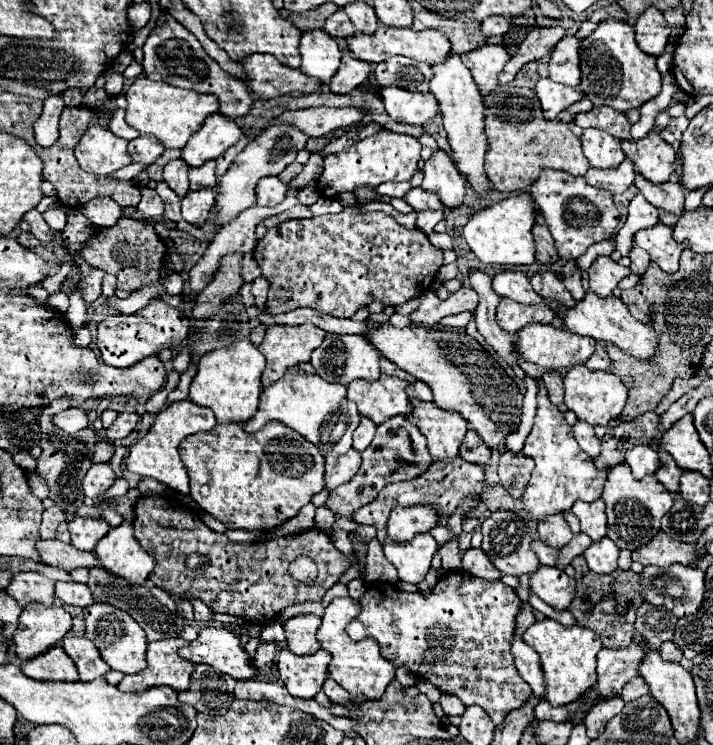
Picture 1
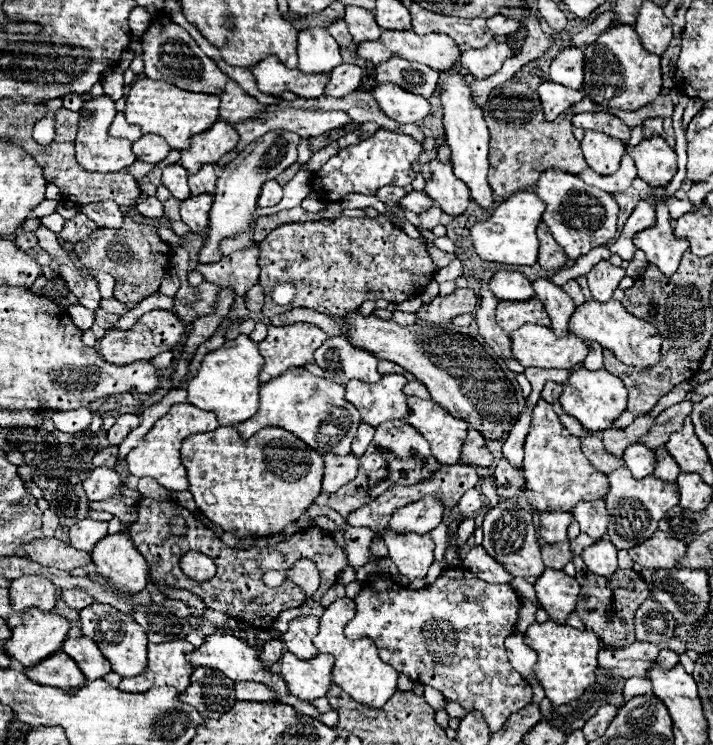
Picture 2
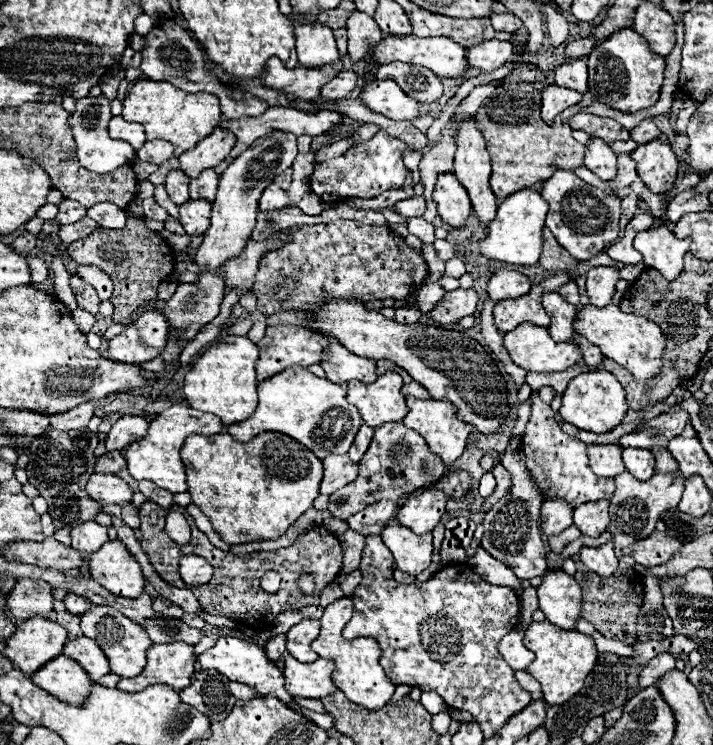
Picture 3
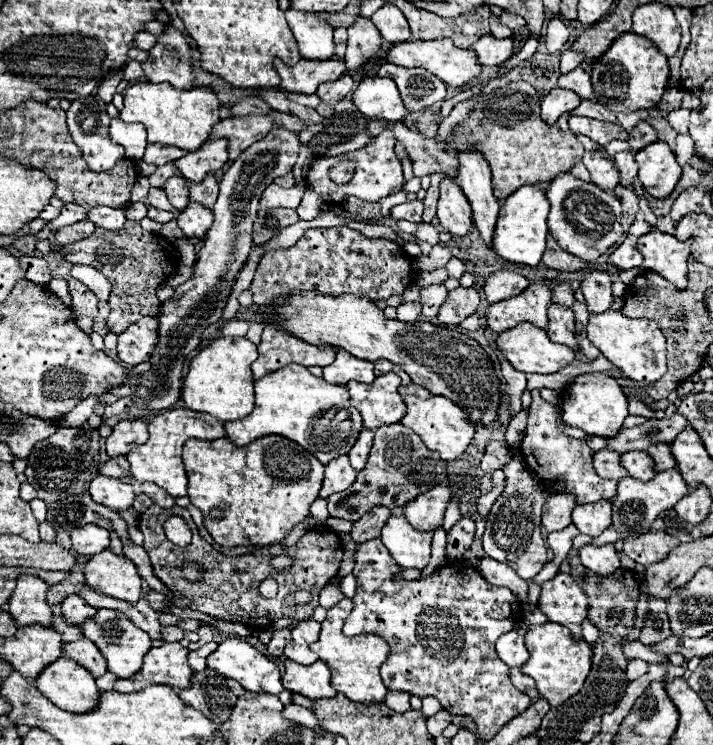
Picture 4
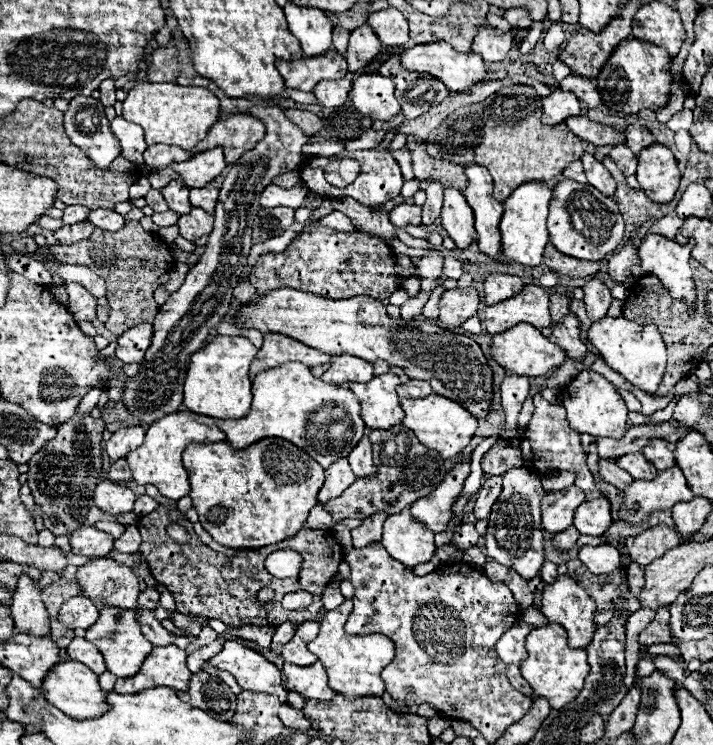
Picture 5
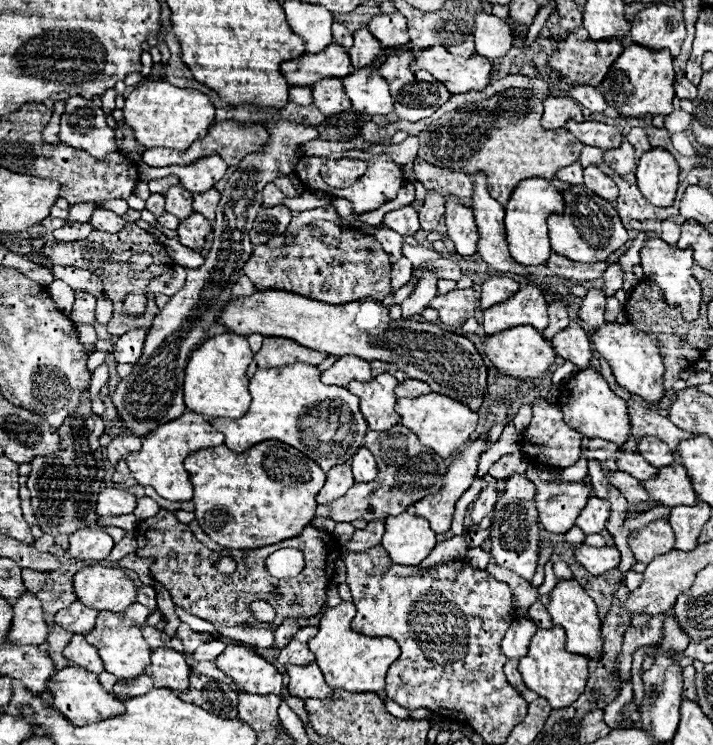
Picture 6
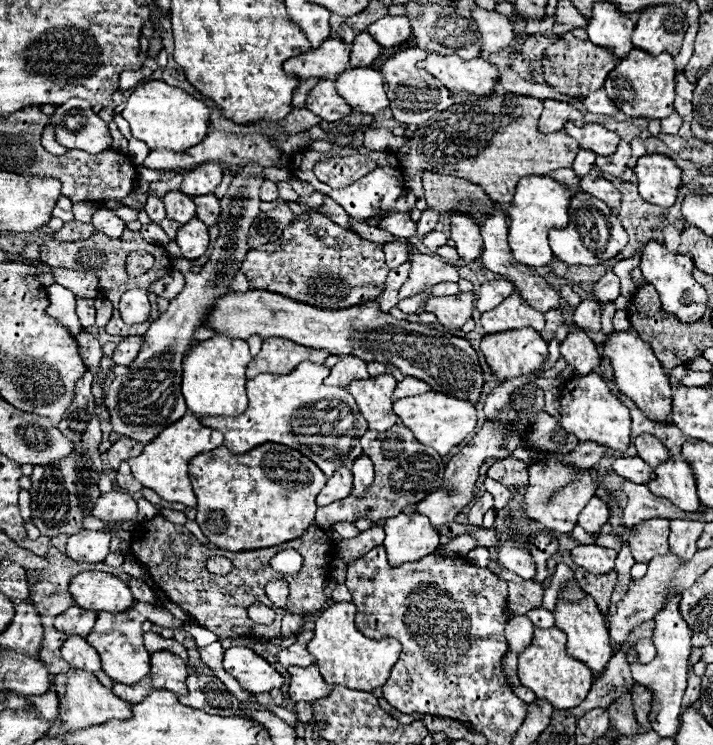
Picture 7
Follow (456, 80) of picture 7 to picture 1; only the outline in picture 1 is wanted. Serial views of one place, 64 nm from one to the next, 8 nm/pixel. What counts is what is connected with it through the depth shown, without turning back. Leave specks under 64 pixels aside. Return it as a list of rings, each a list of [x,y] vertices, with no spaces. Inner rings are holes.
[[[380,24],[374,34],[356,32],[356,34],[348,36],[346,44],[348,44],[350,54],[354,58],[368,60],[368,62],[380,62],[380,60],[386,60],[386,56],[402,54],[402,56],[416,58],[416,60],[422,60],[426,64],[432,64],[432,62],[442,62],[450,54],[450,42],[438,30],[420,30],[420,32],[416,32],[416,30],[410,30],[410,28],[390,28],[390,26],[384,26],[384,24]]]

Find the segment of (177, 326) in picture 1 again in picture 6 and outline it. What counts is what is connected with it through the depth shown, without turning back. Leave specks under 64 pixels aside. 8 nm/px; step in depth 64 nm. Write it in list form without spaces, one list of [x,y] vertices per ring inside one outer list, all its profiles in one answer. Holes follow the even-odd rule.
[[[136,328],[136,330],[130,330],[130,332],[122,334],[116,340],[114,352],[112,352],[116,362],[118,364],[136,364],[138,356],[142,356],[146,336],[148,336],[148,330],[142,330],[142,328]]]

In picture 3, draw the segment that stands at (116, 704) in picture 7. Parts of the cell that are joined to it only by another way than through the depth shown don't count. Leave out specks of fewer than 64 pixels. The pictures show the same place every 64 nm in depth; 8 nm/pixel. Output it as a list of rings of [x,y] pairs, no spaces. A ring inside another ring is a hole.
[[[60,654],[32,674],[32,682],[66,704],[82,704],[90,692],[90,676],[68,656]]]

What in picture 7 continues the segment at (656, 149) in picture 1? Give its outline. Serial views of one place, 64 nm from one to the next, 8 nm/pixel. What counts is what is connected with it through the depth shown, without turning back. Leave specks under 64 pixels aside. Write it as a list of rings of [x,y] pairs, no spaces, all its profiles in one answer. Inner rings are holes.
[[[662,154],[642,156],[634,168],[640,196],[656,206],[670,208],[682,184],[682,170],[672,158]]]

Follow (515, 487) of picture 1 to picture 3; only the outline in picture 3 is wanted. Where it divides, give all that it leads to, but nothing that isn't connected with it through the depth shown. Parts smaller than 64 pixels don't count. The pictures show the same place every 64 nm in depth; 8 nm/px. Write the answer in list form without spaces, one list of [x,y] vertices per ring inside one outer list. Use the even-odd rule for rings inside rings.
[[[496,464],[496,466],[492,468],[492,474],[496,476],[498,486],[496,486],[494,494],[484,500],[484,512],[486,512],[494,502],[498,502],[502,496],[506,496],[506,492],[510,492],[510,486],[512,486],[512,476],[510,476],[510,472],[508,472],[502,464]]]

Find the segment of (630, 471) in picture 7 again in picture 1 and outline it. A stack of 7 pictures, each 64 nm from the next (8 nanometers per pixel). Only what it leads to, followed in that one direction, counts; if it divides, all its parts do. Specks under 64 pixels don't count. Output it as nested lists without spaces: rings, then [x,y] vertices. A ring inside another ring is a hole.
[[[632,446],[628,452],[626,452],[626,460],[624,460],[630,468],[632,468],[632,474],[634,478],[644,478],[644,476],[650,476],[658,470],[658,452],[650,446]]]

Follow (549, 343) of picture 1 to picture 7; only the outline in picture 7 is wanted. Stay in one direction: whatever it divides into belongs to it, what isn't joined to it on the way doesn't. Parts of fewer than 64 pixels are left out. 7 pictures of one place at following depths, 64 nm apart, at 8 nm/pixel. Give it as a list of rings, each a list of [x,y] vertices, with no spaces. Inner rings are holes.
[[[518,328],[518,330],[486,334],[482,338],[480,348],[482,348],[482,354],[484,354],[488,366],[492,368],[492,372],[498,380],[528,376],[548,360],[548,342],[544,342],[534,328]]]

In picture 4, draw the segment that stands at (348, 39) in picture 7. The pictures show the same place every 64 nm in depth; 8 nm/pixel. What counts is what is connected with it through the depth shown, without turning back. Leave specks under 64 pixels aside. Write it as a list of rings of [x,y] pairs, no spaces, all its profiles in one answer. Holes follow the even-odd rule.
[[[336,28],[334,30],[334,42],[336,42],[336,56],[344,58],[344,52],[346,52],[346,28]]]

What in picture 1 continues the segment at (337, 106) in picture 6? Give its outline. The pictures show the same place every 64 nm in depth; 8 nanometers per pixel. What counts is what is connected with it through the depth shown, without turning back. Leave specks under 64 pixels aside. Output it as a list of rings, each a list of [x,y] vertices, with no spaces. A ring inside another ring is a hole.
[[[344,56],[338,72],[334,74],[334,80],[330,80],[328,88],[334,94],[348,94],[354,88],[358,88],[370,74],[370,64],[362,62],[358,58]]]

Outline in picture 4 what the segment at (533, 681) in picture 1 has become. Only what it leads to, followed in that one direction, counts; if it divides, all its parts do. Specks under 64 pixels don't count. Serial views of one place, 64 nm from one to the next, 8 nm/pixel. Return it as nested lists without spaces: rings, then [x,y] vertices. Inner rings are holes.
[[[520,622],[514,630],[500,636],[496,642],[498,656],[510,666],[510,668],[522,668],[526,660],[530,658],[530,652],[524,646],[524,634],[528,632],[528,624]]]

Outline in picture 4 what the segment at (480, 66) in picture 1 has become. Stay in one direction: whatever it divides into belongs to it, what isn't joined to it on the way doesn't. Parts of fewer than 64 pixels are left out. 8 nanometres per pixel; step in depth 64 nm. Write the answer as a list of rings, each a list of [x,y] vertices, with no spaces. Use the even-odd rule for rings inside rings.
[[[482,36],[482,40],[478,40],[472,48],[476,54],[476,60],[480,66],[484,68],[492,68],[492,66],[500,66],[504,60],[508,60],[514,52],[512,52],[512,40],[498,40],[494,36]]]

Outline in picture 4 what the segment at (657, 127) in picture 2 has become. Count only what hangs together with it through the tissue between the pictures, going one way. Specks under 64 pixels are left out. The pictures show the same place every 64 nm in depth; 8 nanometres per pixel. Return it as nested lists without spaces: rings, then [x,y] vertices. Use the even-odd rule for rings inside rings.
[[[640,122],[638,126],[634,126],[630,132],[628,132],[628,142],[630,142],[630,146],[632,146],[632,150],[642,150],[642,148],[646,148],[648,144],[652,144],[652,142],[656,142],[658,138],[656,138],[656,130],[648,124],[648,122]]]

